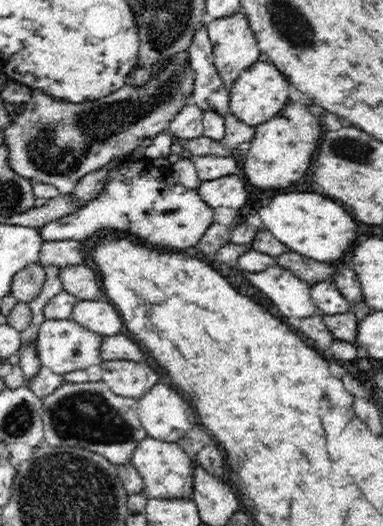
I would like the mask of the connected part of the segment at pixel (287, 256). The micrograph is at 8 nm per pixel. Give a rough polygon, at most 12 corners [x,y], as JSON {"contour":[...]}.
{"contour":[[296,252],[279,254],[278,265],[310,285],[333,282],[335,263]]}

